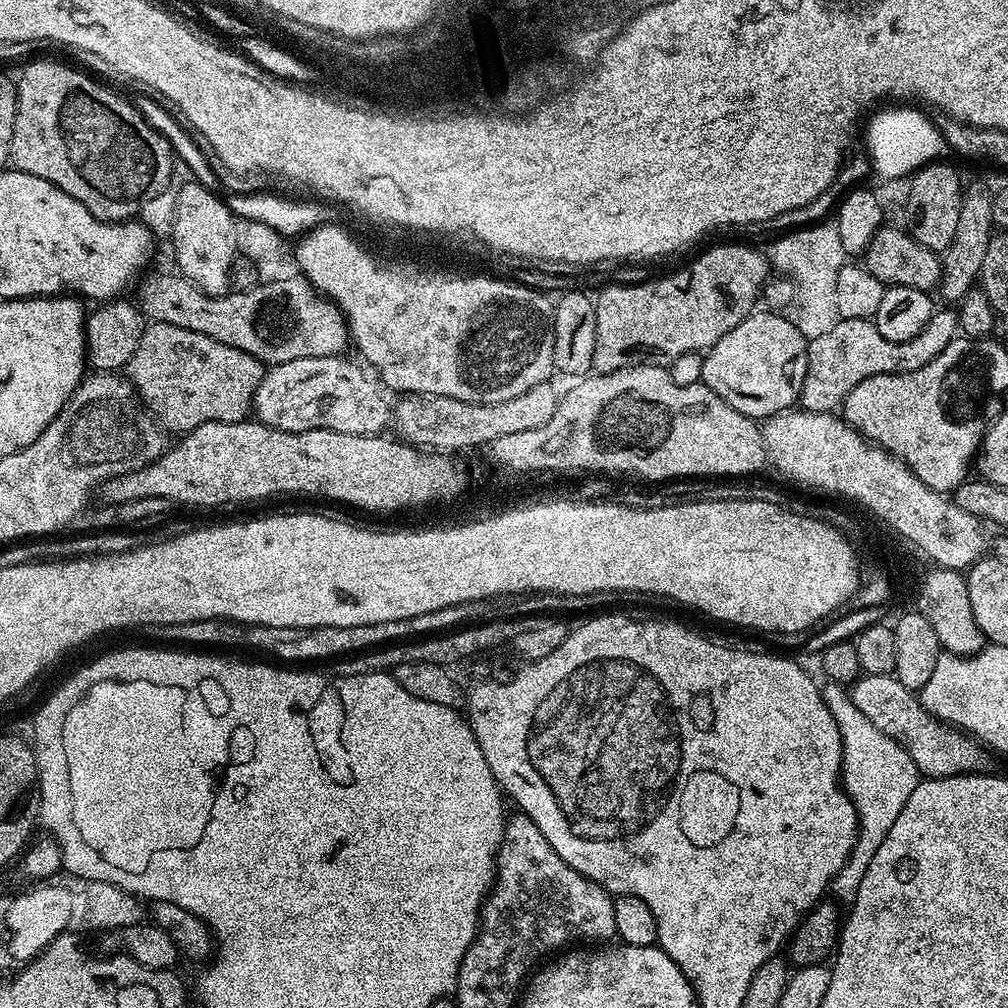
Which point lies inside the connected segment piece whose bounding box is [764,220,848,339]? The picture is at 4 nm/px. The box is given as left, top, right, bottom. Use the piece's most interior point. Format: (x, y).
(811, 256)

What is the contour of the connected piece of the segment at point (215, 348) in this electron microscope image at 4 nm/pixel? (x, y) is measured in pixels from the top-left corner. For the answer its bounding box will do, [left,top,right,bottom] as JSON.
[126,322,265,434]

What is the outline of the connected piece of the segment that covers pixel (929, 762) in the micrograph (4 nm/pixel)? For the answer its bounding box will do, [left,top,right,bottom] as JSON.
[850,675,990,778]

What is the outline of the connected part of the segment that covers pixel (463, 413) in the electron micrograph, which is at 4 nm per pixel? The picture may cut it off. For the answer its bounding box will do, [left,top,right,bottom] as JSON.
[394,382,561,454]

